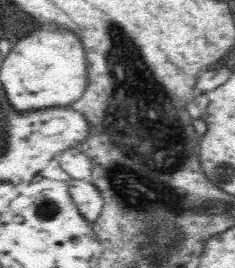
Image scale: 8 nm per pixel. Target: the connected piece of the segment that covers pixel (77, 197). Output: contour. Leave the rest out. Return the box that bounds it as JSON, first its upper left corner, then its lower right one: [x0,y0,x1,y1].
[67,179,105,223]

